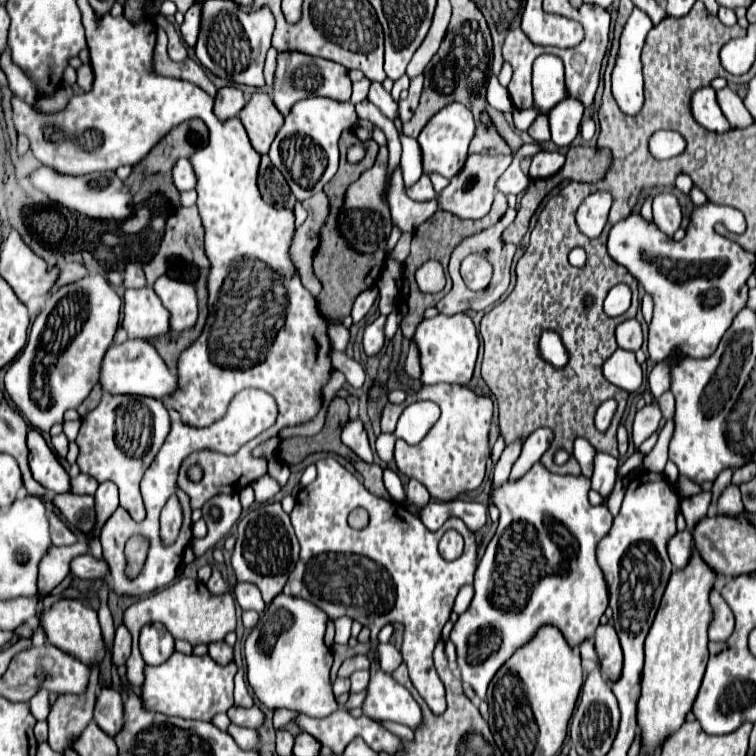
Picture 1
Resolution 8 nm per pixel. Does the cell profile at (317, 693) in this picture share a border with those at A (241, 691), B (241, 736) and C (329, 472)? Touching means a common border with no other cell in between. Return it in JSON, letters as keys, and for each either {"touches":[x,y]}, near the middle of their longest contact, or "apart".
{"A":{"touches":[245,678]},"B":"apart","C":{"touches":[308,601]}}

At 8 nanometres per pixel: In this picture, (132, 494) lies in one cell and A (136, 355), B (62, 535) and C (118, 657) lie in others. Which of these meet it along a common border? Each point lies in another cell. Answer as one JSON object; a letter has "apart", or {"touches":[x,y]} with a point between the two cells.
{"A":{"touches":[132,395]},"B":"apart","C":"apart"}

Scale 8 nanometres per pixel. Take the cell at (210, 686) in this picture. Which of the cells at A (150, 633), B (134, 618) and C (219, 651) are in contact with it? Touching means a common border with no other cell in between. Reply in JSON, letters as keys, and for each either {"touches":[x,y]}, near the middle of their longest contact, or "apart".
{"A":{"touches":[161,663]},"B":{"touches":[142,680]},"C":{"touches":[216,661]}}

